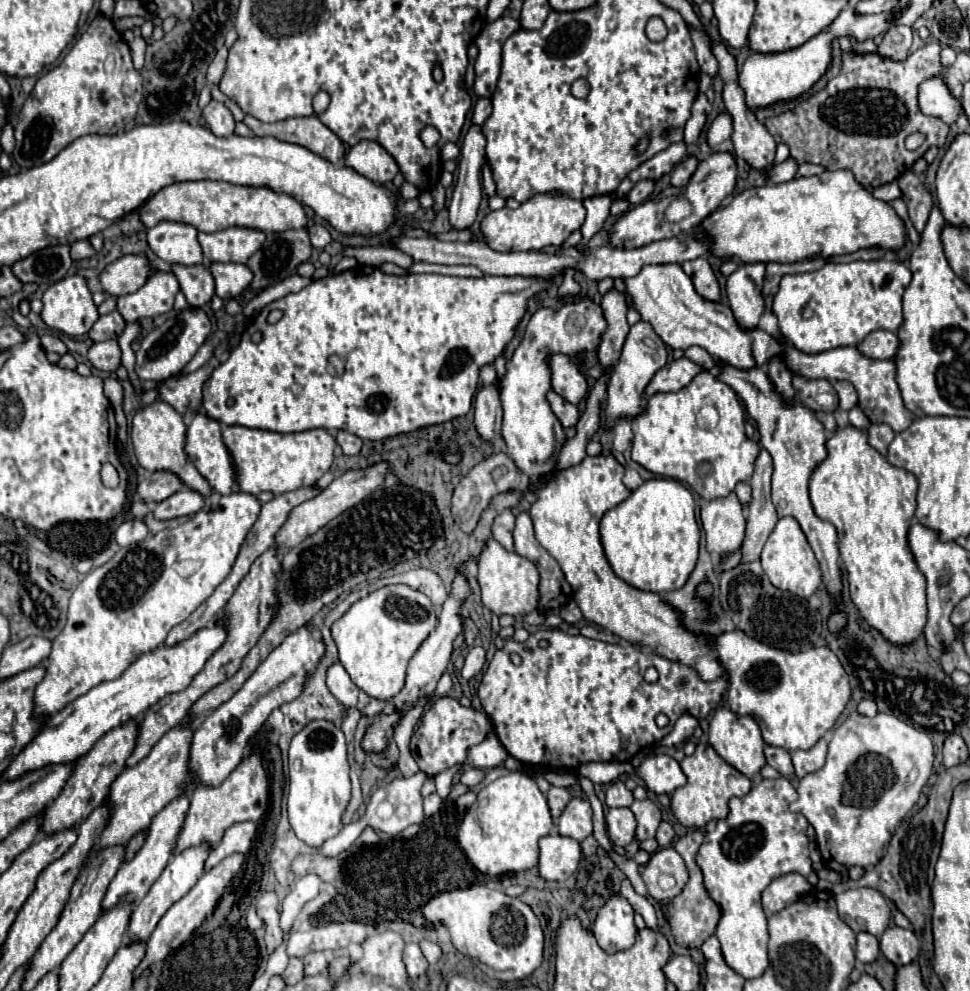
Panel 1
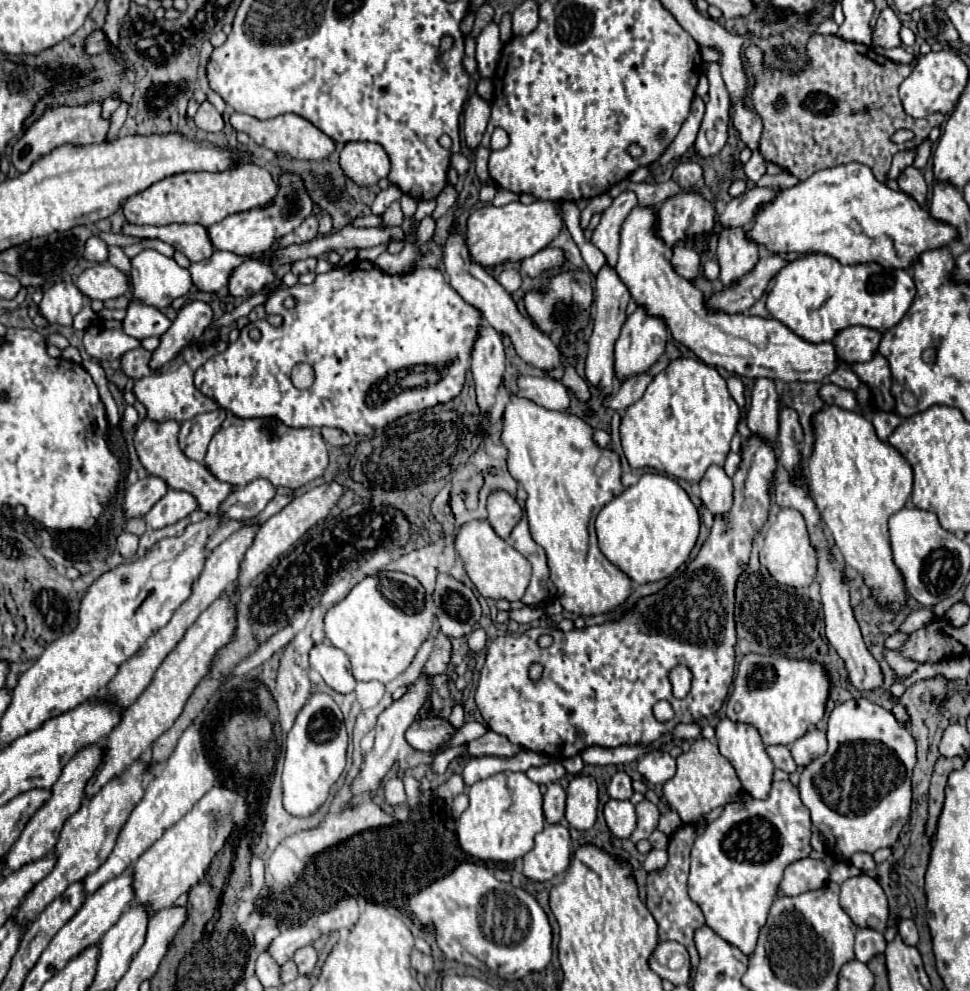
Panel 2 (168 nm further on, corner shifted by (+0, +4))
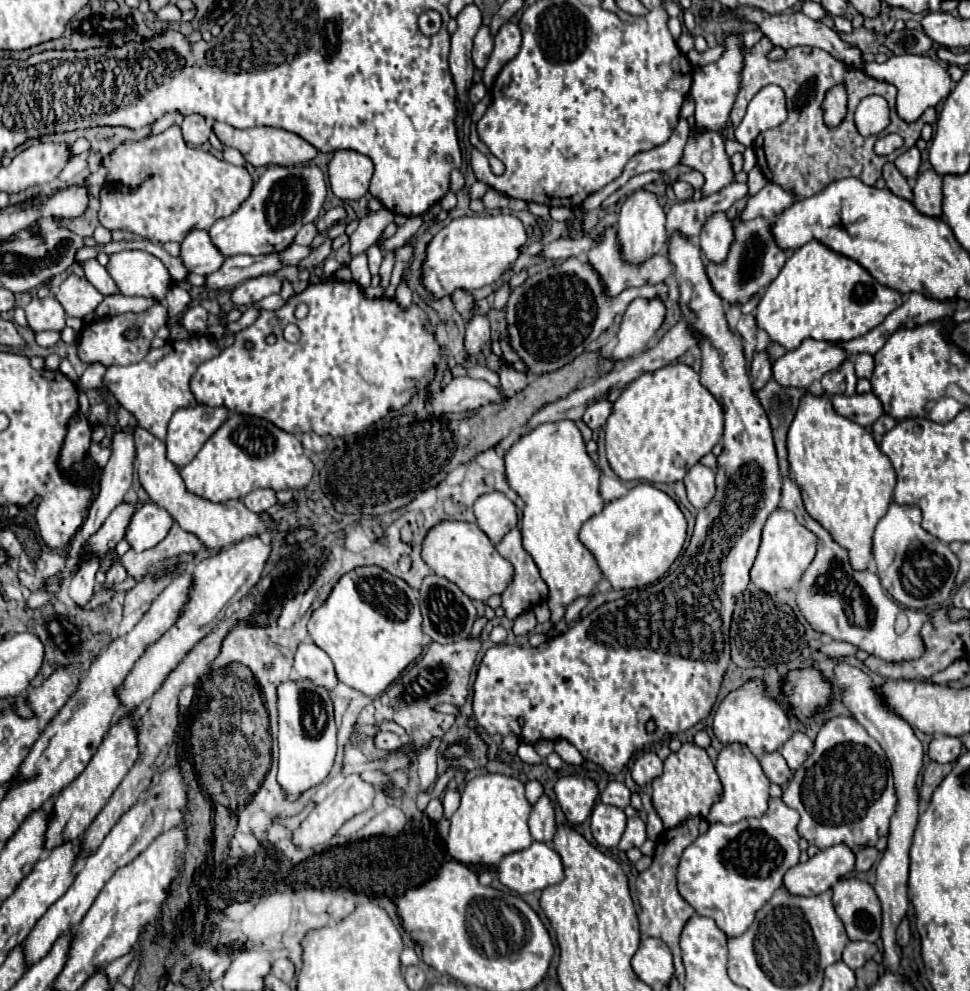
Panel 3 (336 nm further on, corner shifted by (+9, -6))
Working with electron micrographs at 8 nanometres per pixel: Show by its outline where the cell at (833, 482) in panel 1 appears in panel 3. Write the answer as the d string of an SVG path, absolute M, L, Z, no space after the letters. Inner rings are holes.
M804 393L788 429L790 477L800 485L804 507L850 553L854 569L866 569L872 557L874 525L884 517L896 485L890 459L858 423L838 415L828 395Z

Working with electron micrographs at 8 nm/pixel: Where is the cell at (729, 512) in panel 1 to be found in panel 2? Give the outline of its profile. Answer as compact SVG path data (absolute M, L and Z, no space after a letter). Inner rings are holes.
M711 465L707 469L707 473L703 475L699 487L701 487L701 501L703 501L703 505L713 515L727 517L727 513L729 513L729 509L733 505L733 483L725 475L723 467Z

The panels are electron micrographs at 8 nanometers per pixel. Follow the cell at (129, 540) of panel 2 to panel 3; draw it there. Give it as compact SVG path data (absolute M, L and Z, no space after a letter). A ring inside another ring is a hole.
M118 561L110 567L110 571L106 571L106 581L102 583L102 589L114 589L118 583L122 583L126 579L126 569L124 565Z

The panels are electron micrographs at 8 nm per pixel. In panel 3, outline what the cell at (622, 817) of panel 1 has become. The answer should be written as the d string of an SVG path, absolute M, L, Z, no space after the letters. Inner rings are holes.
M598 803L590 817L590 829L600 847L616 847L626 829L626 815L614 805Z

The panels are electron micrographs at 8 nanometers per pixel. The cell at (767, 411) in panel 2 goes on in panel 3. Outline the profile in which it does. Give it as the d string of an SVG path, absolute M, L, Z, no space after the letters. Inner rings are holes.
M756 351L754 359L750 363L750 381L754 391L762 389L764 383L772 377L772 361L766 351Z

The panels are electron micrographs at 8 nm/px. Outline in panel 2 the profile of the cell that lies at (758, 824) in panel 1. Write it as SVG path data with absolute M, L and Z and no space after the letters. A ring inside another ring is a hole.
M775 781L775 783L771 785L771 791L769 791L767 799L751 799L751 795L741 795L741 799L727 803L727 805L723 807L721 817L715 819L713 823L709 823L707 829L705 829L705 833L695 839L695 845L693 845L693 849L691 849L689 897L701 907L707 925L709 925L721 939L725 939L727 943L735 945L743 955L751 957L751 955L755 953L755 943L757 943L757 939L759 939L759 931L763 929L763 925L765 925L765 921L767 921L767 913L769 913L769 907L771 907L771 903L773 903L773 899L775 899L775 895L777 895L777 889L779 889L779 881L781 881L781 877L783 877L783 871L785 871L787 865L791 865L791 863L795 863L795 861L799 861L799 859L809 857L809 853L811 853L811 843L809 843L809 839L811 839L811 819L809 819L809 811L807 811L807 807L801 803L799 789L797 789L791 781Z

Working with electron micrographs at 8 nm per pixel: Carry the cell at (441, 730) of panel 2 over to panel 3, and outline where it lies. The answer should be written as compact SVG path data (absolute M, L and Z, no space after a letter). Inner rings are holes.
M376 733L374 735L374 745L378 749L384 749L384 751L396 751L402 745L402 741L396 733Z

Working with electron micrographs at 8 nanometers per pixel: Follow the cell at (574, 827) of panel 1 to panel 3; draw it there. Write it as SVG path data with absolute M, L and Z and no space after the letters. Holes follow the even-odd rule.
M576 775L560 777L554 791L568 823L578 825L590 817L590 811L598 797L598 785L592 779Z

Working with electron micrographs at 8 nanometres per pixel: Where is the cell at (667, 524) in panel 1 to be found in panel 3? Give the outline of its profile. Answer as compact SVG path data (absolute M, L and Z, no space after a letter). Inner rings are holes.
M638 483L624 497L606 503L602 513L590 517L580 529L580 541L594 555L602 575L610 581L614 589L634 589L658 581L668 571L668 567L676 561L686 541L686 519L680 507L676 505L676 501L668 497L664 491L652 487L650 483Z

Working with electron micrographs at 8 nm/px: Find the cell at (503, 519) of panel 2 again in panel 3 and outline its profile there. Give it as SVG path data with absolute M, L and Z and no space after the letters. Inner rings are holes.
M500 491L478 497L478 501L474 503L474 513L478 527L490 537L494 545L518 523L516 505Z

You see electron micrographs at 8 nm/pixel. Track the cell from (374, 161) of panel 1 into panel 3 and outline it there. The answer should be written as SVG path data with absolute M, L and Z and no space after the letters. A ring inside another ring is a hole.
M344 149L336 151L330 165L328 165L328 177L330 187L336 197L342 201L354 201L368 193L368 185L374 173L374 163L370 157Z

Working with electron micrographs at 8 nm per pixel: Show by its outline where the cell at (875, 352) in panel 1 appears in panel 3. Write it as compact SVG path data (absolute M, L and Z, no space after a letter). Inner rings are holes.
M806 339L798 349L786 351L772 363L772 377L782 387L808 389L812 381L836 369L848 353L830 341Z

